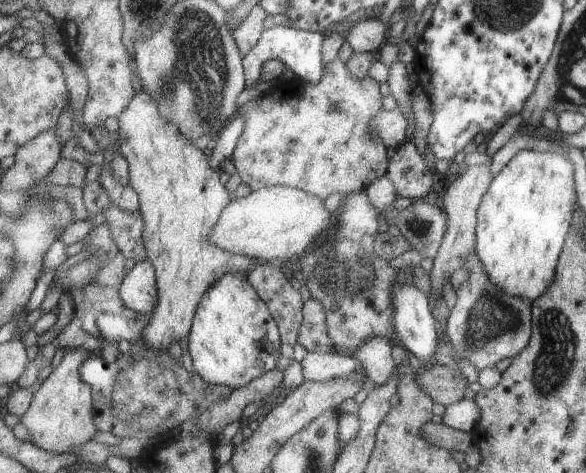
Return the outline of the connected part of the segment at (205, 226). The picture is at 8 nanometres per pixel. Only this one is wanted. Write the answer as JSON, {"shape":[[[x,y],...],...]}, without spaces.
{"shape":[[[138,86],[138,94],[134,94],[132,102],[126,106],[126,110],[122,112],[117,119],[119,122],[117,133],[118,138],[120,138],[120,148],[118,151],[128,162],[130,177],[129,185],[138,193],[139,196],[138,211],[142,215],[145,224],[144,232],[142,233],[143,244],[147,258],[153,263],[157,275],[157,306],[154,308],[154,312],[148,316],[150,318],[150,322],[143,330],[143,341],[153,351],[168,350],[170,342],[174,342],[174,340],[179,342],[182,337],[188,335],[192,330],[192,324],[194,318],[196,318],[198,304],[201,304],[201,300],[205,296],[206,290],[208,290],[208,288],[210,288],[210,286],[212,286],[216,280],[220,280],[224,274],[236,274],[236,272],[240,272],[240,274],[247,274],[248,270],[252,268],[254,260],[249,256],[234,254],[228,252],[227,250],[222,250],[222,248],[218,248],[218,246],[210,244],[210,232],[212,232],[214,224],[217,224],[218,218],[220,218],[222,214],[222,210],[226,208],[226,204],[230,203],[228,190],[222,186],[222,182],[220,182],[220,178],[218,178],[218,174],[214,172],[214,168],[212,165],[210,165],[210,162],[206,162],[206,154],[204,154],[204,150],[198,150],[198,148],[192,144],[192,140],[186,140],[186,136],[182,136],[182,132],[178,130],[178,126],[176,124],[162,120],[160,104],[152,97],[152,94],[150,94],[148,90],[144,90],[142,86]]]}

